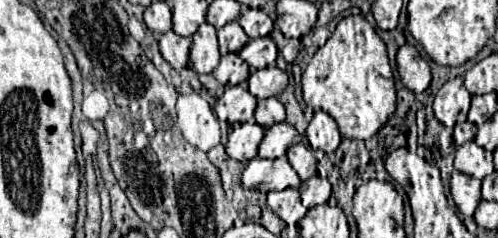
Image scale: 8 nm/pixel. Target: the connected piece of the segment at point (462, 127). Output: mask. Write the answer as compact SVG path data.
M465 122L465 124L457 124L453 131L453 140L456 145L465 144L469 140L475 138L477 128L471 122Z

